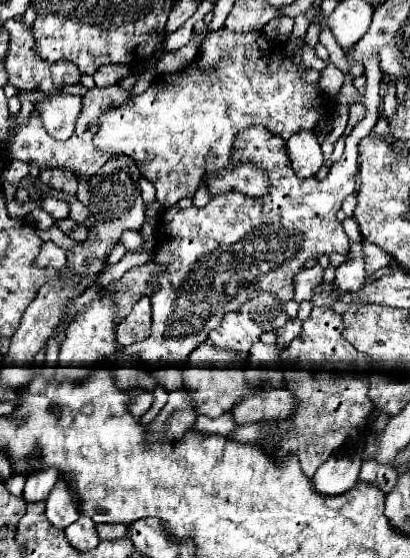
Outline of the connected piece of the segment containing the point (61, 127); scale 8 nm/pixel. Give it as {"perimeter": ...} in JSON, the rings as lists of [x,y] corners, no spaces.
{"perimeter":[[[55,94],[47,98],[45,102],[35,106],[35,112],[39,114],[43,126],[47,132],[57,140],[67,140],[73,134],[77,116],[79,116],[79,96],[71,94]]]}

